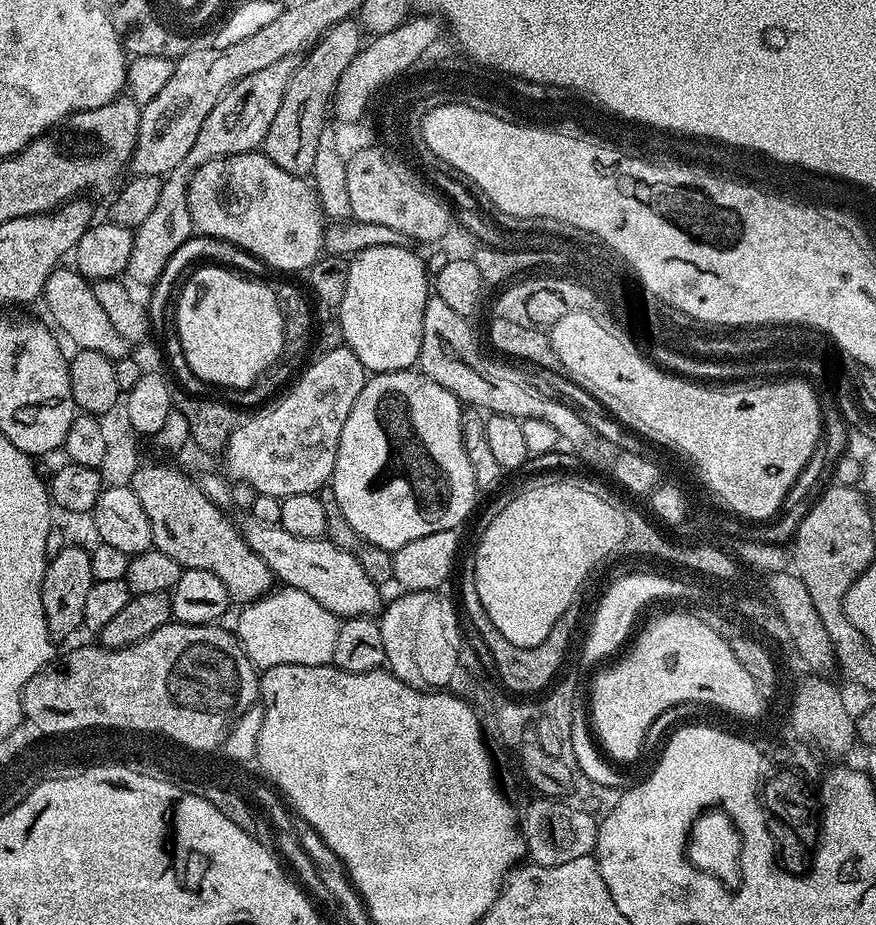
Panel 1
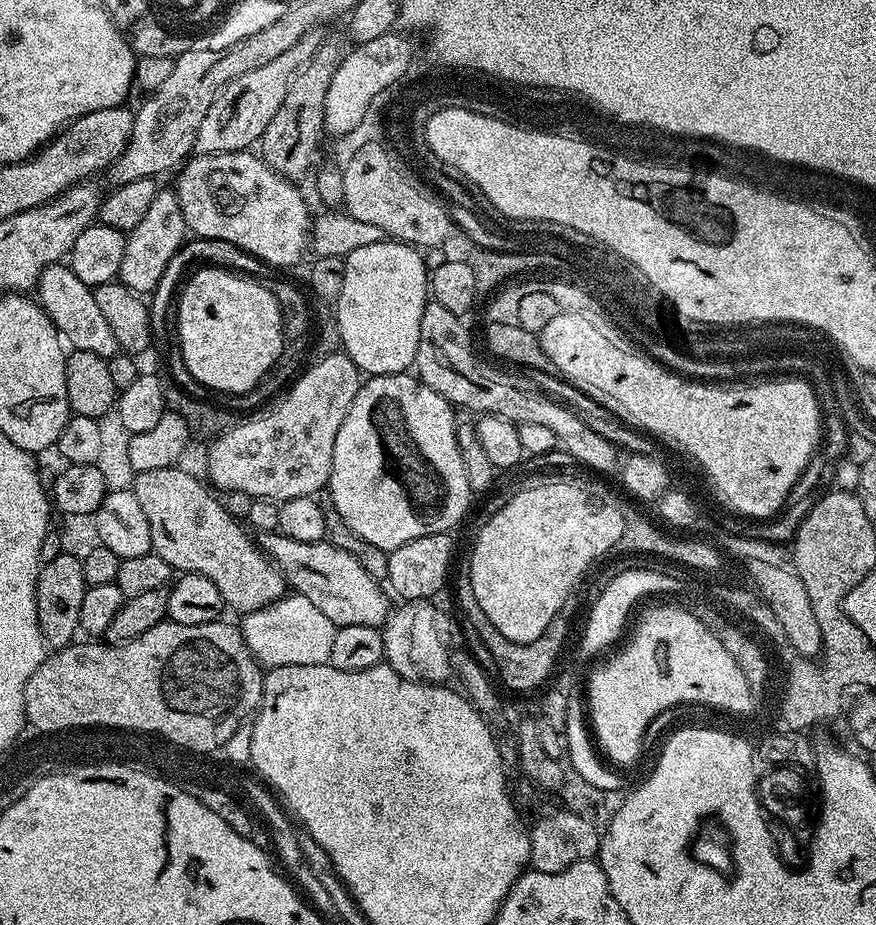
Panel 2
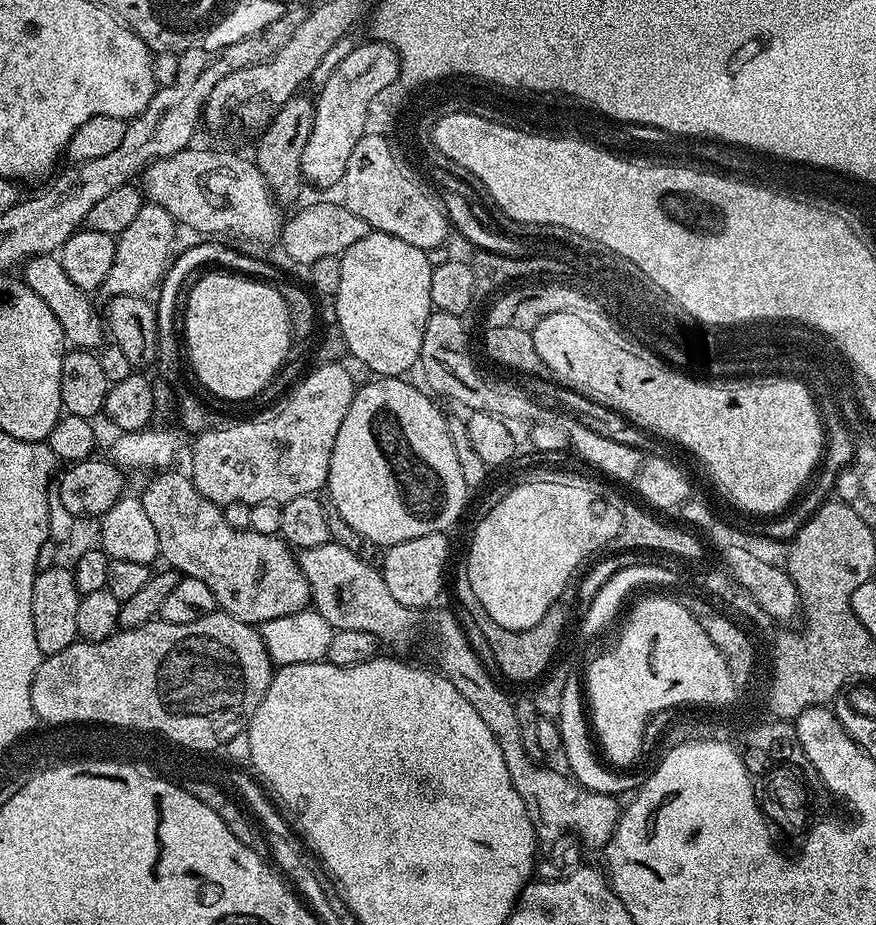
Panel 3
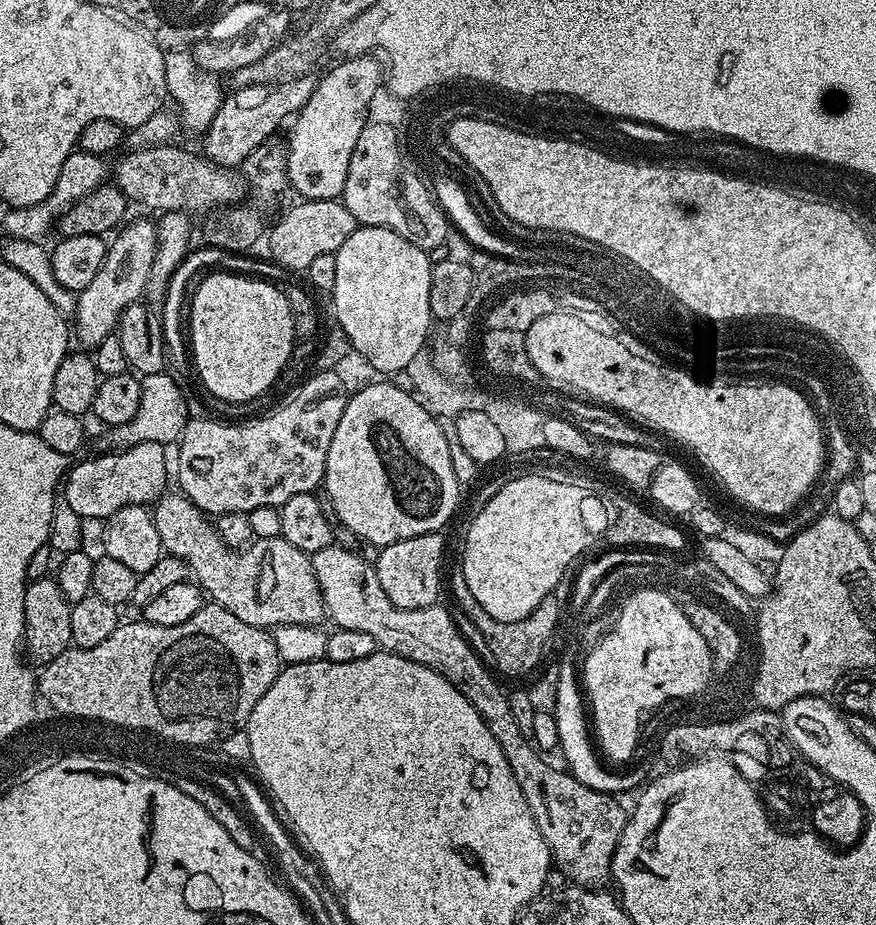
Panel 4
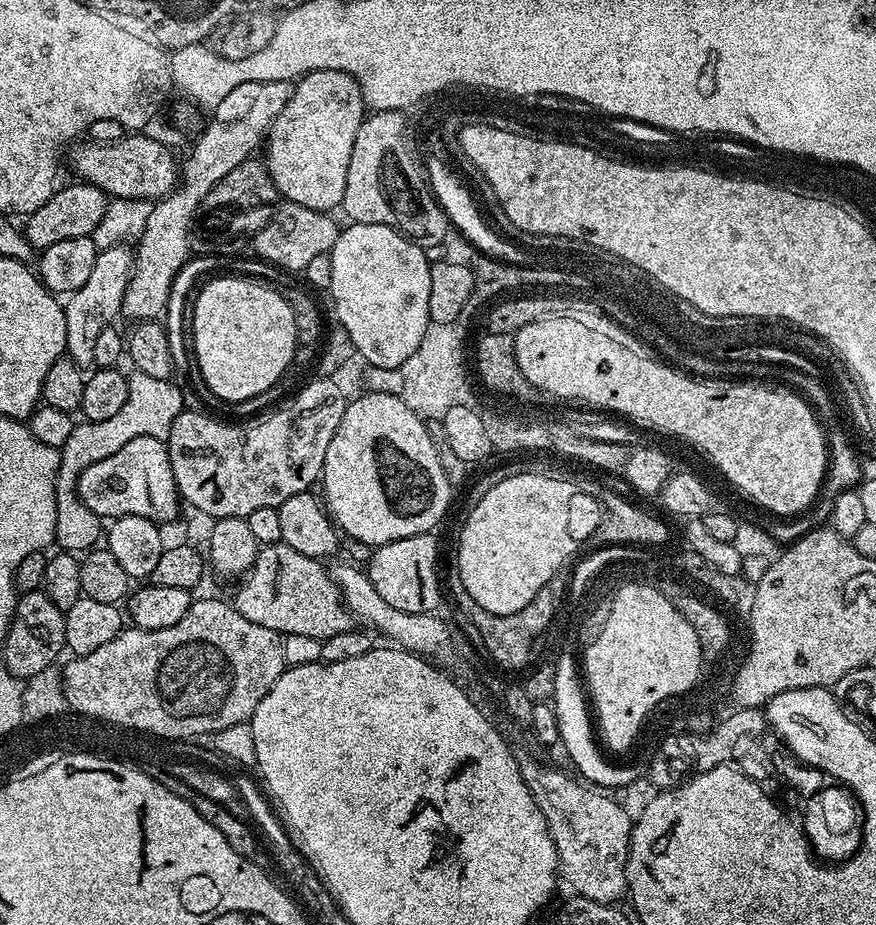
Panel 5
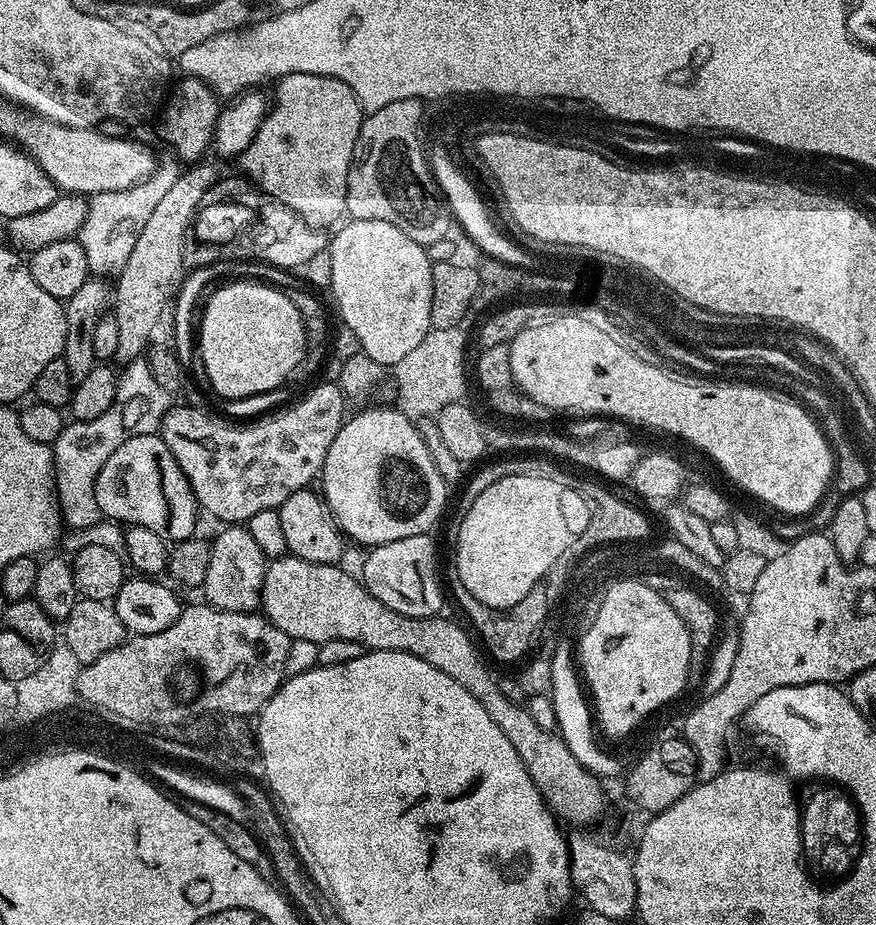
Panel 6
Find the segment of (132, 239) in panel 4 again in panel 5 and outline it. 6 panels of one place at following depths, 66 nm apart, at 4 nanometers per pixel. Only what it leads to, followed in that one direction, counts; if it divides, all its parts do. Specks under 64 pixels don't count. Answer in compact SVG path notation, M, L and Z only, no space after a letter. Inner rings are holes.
M123 244L99 249L90 278L86 278L85 284L67 297L64 304L68 343L66 355L82 369L94 365L94 342L98 342L98 334L110 327L115 316L121 315L124 295L131 280L133 257L133 249Z

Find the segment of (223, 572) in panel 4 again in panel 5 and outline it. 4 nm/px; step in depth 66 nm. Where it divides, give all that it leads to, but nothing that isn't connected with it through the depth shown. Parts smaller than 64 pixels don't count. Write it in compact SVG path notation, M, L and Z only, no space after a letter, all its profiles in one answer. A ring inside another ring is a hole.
M282 542L263 545L252 568L237 583L241 584L236 588L234 606L242 618L250 618L250 622L258 622L258 626L266 626L266 630L274 630L283 637L303 634L322 642L334 638L334 634L351 632L352 611L344 604L336 579L324 566Z

